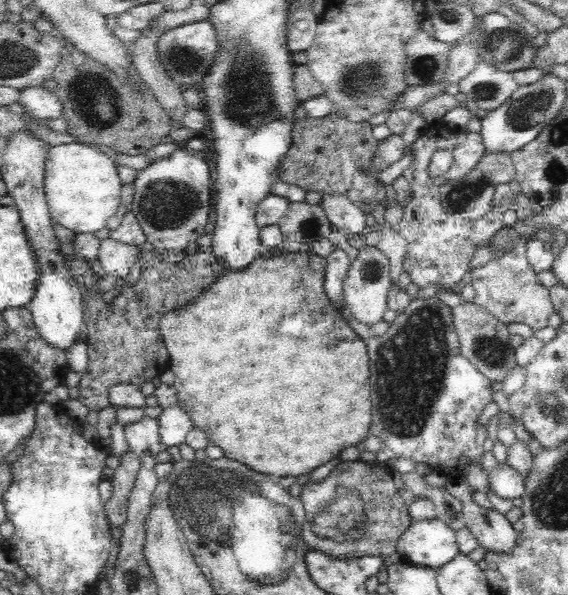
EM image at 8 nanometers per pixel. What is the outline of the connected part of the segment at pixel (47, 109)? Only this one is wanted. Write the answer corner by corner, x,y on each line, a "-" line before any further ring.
42,86
29,87
21,91
19,103
34,119
56,119
63,117
62,103
53,92

